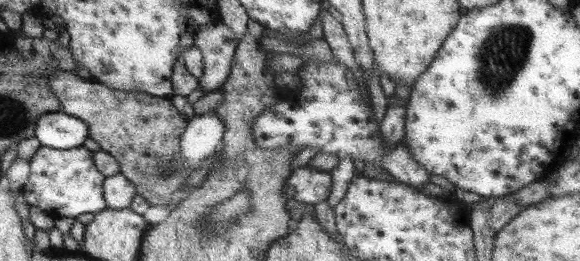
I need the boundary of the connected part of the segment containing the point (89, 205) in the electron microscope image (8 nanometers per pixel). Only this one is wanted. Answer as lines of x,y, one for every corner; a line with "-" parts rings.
41,145
30,159
30,175
20,189
30,206
43,209
53,219
66,216
77,218
107,208
103,198
103,181
106,176
95,166
93,152
84,146
70,150
56,150

